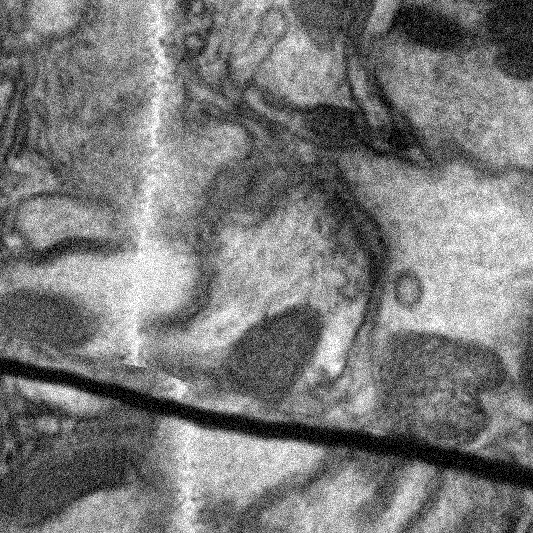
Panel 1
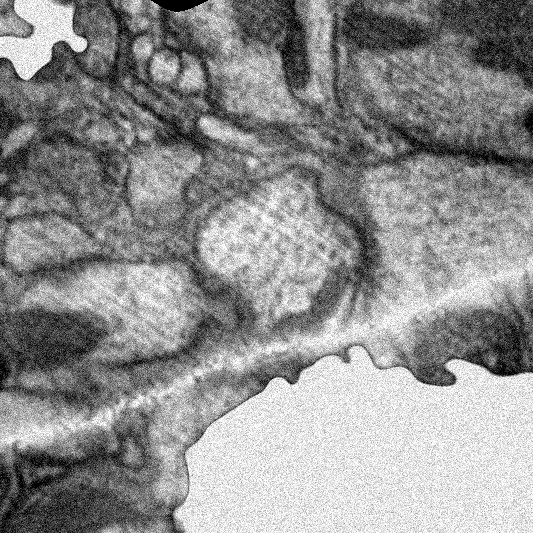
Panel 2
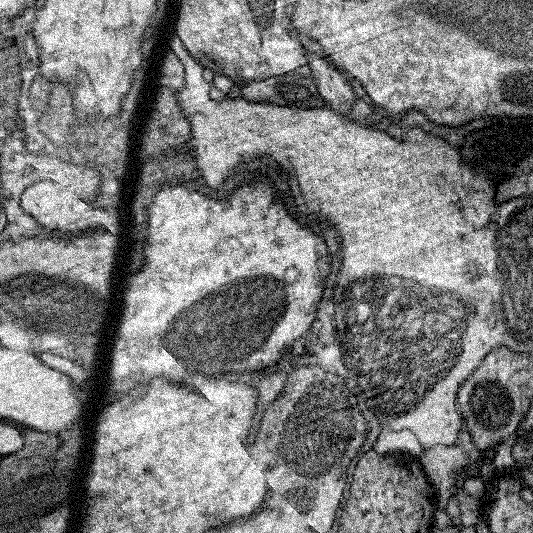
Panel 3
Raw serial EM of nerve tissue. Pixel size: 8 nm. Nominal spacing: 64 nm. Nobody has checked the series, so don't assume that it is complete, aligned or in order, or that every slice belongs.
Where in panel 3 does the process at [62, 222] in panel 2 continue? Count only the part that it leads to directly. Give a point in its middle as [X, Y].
[66, 207]

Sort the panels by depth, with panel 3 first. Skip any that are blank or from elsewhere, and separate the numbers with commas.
3, 1, 2

